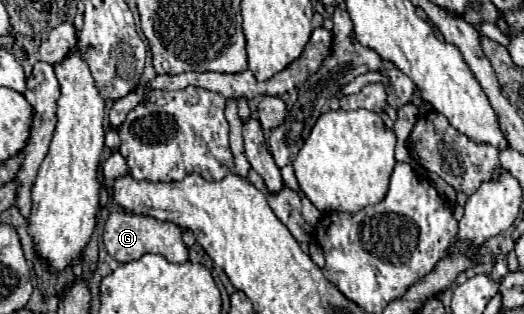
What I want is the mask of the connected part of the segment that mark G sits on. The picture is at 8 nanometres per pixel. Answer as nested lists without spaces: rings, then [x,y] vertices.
[[[112,212],[106,221],[104,228],[104,246],[112,258],[118,262],[130,262],[138,260],[144,254],[160,254],[170,262],[186,262],[188,260],[188,248],[182,242],[182,230],[168,222],[158,222],[148,216],[136,216],[128,212]]]

